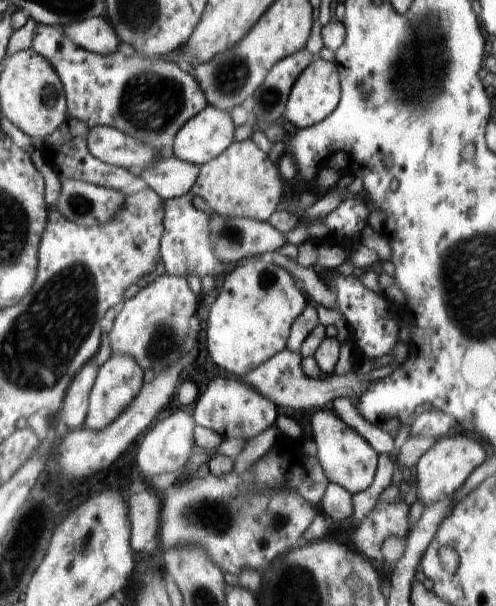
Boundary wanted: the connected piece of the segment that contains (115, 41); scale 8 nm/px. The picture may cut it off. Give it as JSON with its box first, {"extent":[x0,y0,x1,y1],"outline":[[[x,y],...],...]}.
{"extent":[63,18,123,54],"outline":[[[87,18],[85,22],[73,22],[63,28],[77,46],[97,54],[119,53],[118,48],[123,42],[113,24],[104,18]]]}

